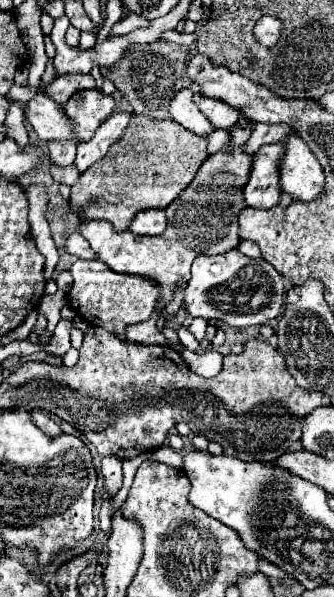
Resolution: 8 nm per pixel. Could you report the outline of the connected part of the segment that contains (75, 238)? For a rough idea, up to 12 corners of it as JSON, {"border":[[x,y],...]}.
{"border":[[79,233],[67,237],[67,251],[93,259],[89,243]]}

